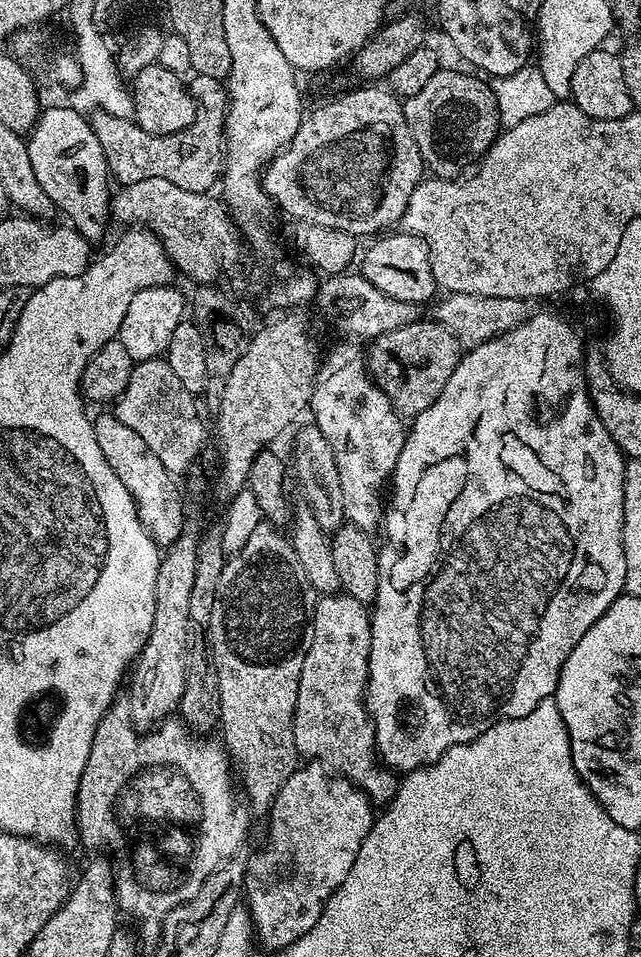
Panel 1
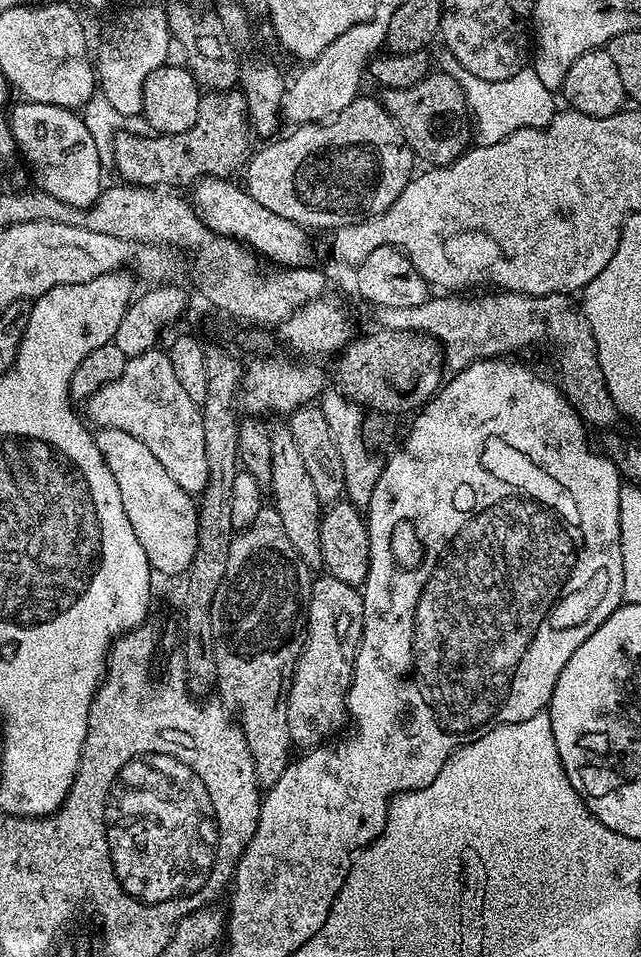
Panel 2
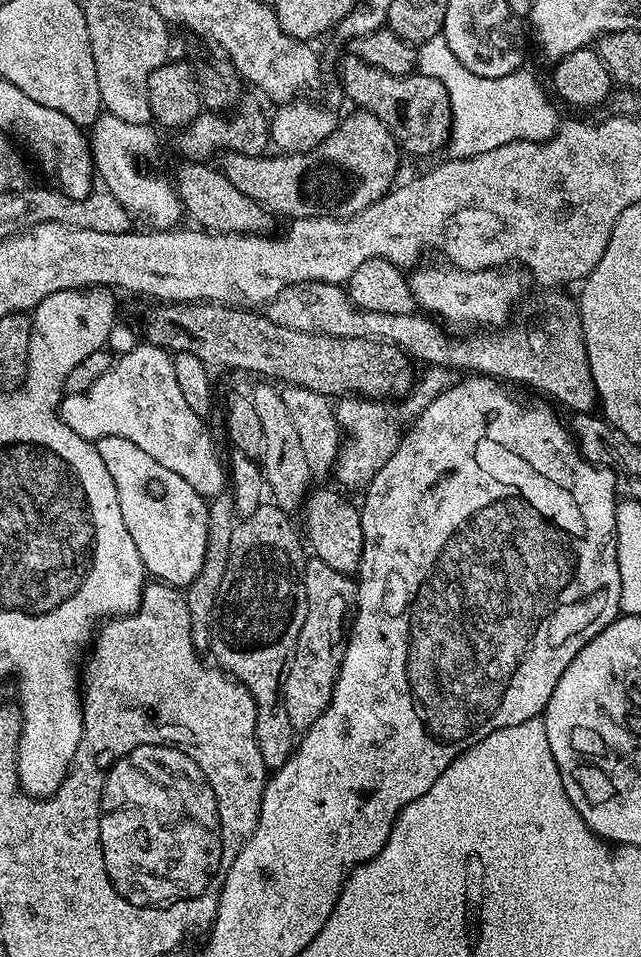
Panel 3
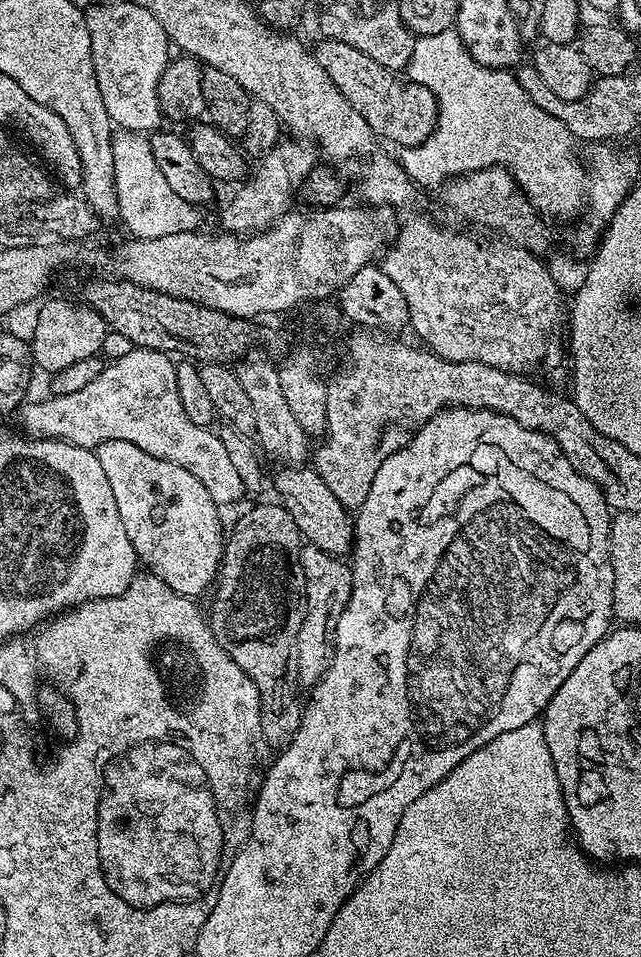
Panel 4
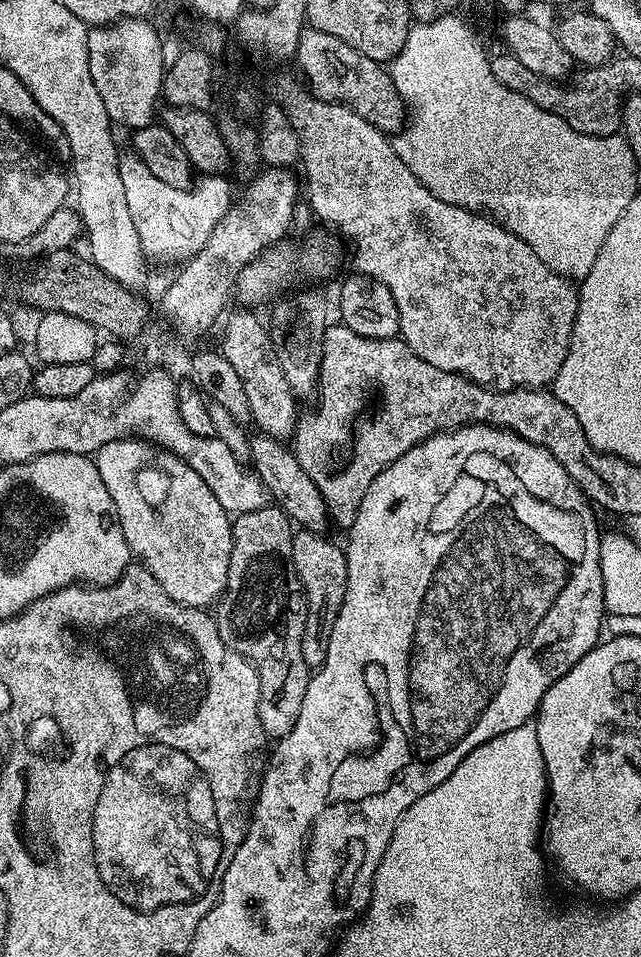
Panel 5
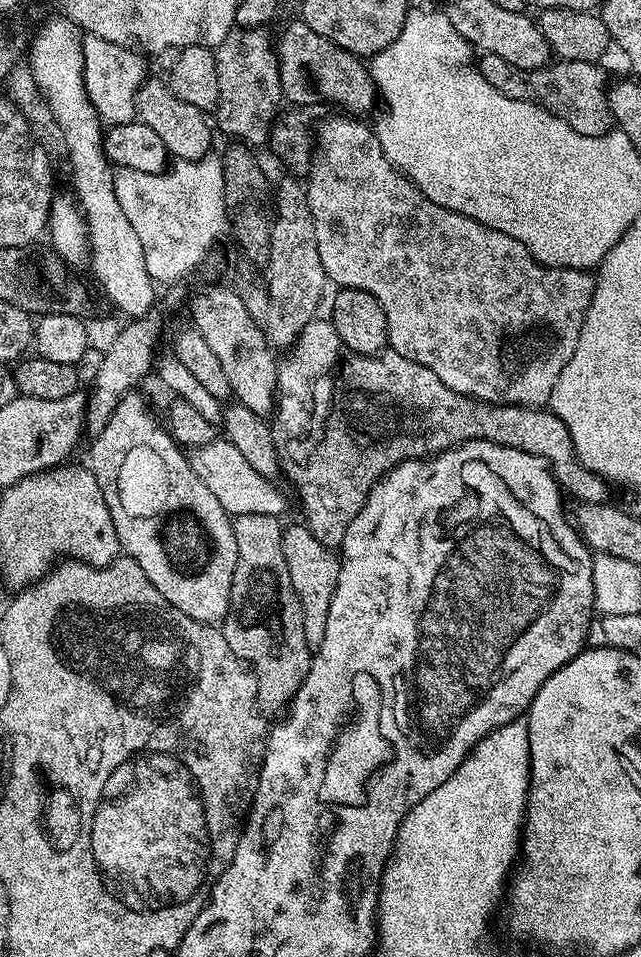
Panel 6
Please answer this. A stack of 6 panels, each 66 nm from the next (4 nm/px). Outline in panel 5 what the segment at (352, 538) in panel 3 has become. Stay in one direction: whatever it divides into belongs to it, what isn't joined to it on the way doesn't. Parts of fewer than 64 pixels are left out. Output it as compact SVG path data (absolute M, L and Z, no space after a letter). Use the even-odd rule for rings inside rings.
M256 434L249 439L249 461L251 471L255 472L264 484L264 489L268 491L269 497L274 501L275 507L281 508L287 514L289 520L295 522L301 529L309 532L323 533L324 527L329 527L330 517L328 515L328 507L324 504L324 499L318 494L318 488L314 486L314 482L310 482L310 478L296 461L296 457L281 441L276 440L272 436Z

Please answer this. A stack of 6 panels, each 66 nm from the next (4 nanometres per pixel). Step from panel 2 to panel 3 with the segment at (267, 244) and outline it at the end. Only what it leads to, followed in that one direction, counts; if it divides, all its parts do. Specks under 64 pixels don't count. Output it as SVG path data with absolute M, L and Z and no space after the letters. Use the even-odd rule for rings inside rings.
M190 160L181 163L176 172L174 187L176 195L180 197L183 211L188 212L197 220L195 223L201 229L209 232L246 232L249 234L268 234L273 231L273 213L267 211L261 204L246 198L230 178L224 176L219 167L199 160Z

